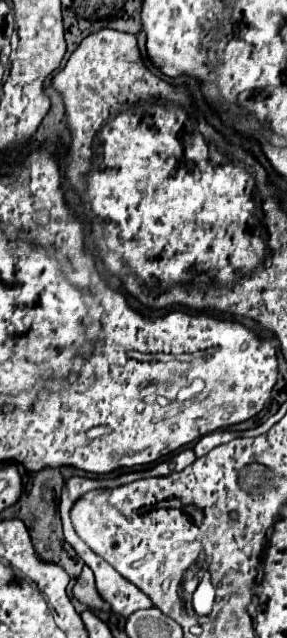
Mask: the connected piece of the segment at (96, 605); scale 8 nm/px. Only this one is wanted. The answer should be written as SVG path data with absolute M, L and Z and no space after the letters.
M84 566L80 578L76 580L76 586L74 586L74 598L80 600L82 604L86 604L88 608L92 610L98 610L98 612L110 612L110 606L106 606L106 602L98 596L98 590L94 586L94 574L88 566Z

